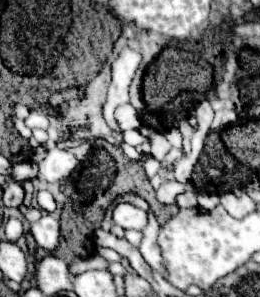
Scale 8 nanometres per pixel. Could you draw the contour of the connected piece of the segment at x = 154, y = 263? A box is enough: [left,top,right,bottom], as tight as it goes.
[139,213,165,275]

